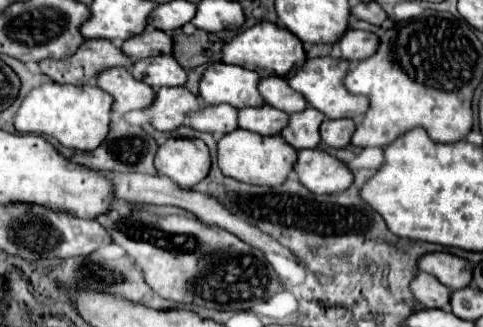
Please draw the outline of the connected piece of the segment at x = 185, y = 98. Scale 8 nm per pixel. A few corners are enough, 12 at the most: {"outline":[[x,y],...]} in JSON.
{"outline":[[161,88],[145,112],[161,132],[183,126],[203,102],[187,88]]}

